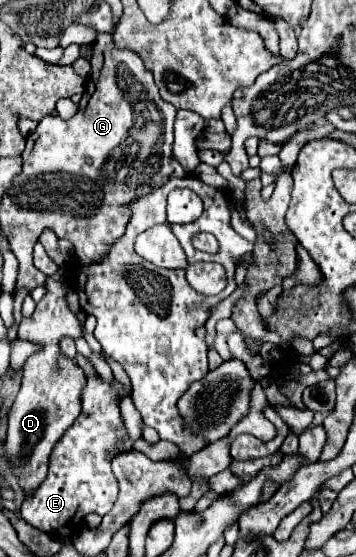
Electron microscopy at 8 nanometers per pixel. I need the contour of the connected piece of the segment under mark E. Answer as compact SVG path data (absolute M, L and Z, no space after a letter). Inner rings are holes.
M89 378L83 388L83 410L73 426L63 434L51 452L51 468L47 478L33 490L31 496L25 496L21 516L31 526L51 534L63 530L77 530L83 516L95 512L105 516L117 500L117 480L111 472L111 458L117 452L131 450L131 440L121 422L119 414L121 386L105 384L101 378ZM123 440L123 446L117 450L115 442Z

